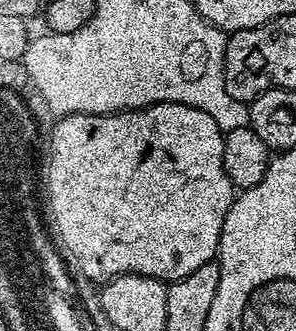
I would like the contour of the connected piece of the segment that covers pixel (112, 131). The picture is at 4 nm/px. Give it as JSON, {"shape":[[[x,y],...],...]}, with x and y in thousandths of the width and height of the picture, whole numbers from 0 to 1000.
{"shape":[[[524,308],[480,332],[409,332],[399,344],[331,344],[318,360],[277,360],[274,350],[230,356],[206,372],[193,411],[179,420],[182,477],[176,492],[176,607],[182,704],[206,734],[209,752],[233,770],[236,789],[307,852],[345,858],[412,828],[473,828],[507,840],[534,840],[554,858],[574,858],[605,840],[639,834],[639,822],[666,822],[679,798],[716,789],[740,764],[747,689],[760,677],[760,653],[801,577],[780,559],[760,520],[753,480],[757,393],[726,372],[679,326],[639,326],[625,314],[581,308]]]}

